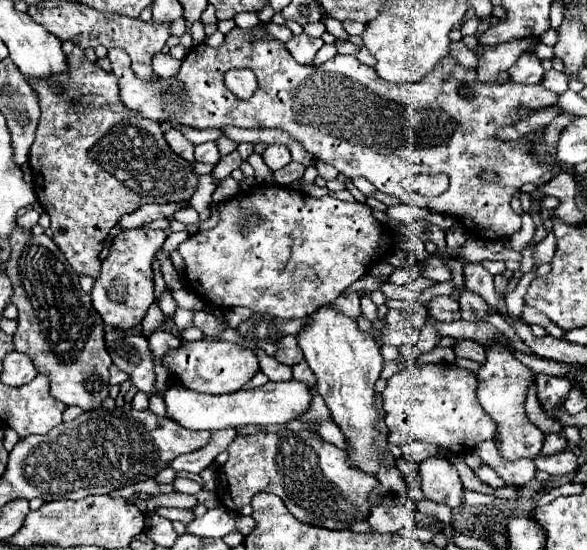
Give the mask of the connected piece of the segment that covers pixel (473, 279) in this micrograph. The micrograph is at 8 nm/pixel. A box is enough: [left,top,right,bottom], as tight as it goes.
[463,263,507,313]

